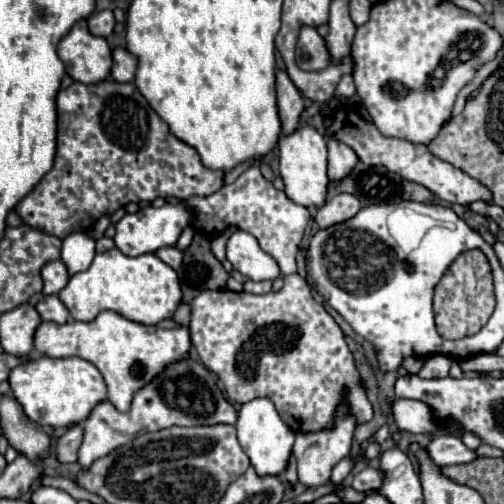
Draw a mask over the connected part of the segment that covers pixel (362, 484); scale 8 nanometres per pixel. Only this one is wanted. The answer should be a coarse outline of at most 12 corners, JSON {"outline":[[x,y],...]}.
{"outline":[[365,468],[353,480],[359,492],[379,490],[383,472]]}

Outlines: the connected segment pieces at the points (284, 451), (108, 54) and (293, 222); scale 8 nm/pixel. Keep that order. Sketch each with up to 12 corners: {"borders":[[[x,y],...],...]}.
{"borders":[[[269,398],[237,412],[239,444],[259,476],[281,474],[295,432]],[[79,20],[59,42],[67,74],[103,82],[113,66],[103,37]],[[249,166],[199,198],[199,230],[213,240],[231,224],[253,234],[283,276],[309,210]]]}

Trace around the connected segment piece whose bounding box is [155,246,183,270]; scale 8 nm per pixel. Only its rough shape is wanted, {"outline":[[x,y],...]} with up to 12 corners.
{"outline":[[175,246],[159,248],[155,252],[171,268],[179,268],[181,250]]}

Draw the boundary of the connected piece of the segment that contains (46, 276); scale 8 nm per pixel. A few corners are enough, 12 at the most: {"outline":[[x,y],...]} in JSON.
{"outline":[[61,260],[41,270],[43,294],[59,294],[69,274]]}

